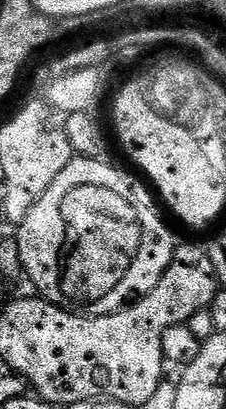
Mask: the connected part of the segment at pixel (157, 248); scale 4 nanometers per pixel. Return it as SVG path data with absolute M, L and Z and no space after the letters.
M75 156L71 158L68 168L64 168L64 172L60 172L60 176L56 176L56 180L52 180L52 184L48 184L48 192L44 192L38 197L36 204L32 204L28 216L24 216L24 220L17 223L16 226L16 230L18 230L18 235L16 235L18 260L21 269L26 269L27 276L34 281L34 286L38 289L35 291L47 302L54 302L57 306L62 306L62 294L58 292L58 286L56 286L58 272L54 270L56 268L56 252L62 242L62 220L58 214L58 206L60 206L64 194L78 184L104 184L104 186L110 186L110 188L122 192L126 198L130 198L134 202L152 204L151 206L142 206L144 212L140 212L140 216L144 220L146 234L144 234L142 250L140 250L136 262L132 262L130 274L124 278L124 282L118 286L118 290L114 294L110 294L104 302L100 302L98 306L92 308L92 314L114 314L123 306L141 298L142 295L150 294L152 288L156 288L156 284L164 276L166 269L170 267L170 261L174 259L176 241L174 242L173 232L166 227L165 220L158 215L160 206L155 195L150 193L149 196L134 198L138 192L139 183L132 175L117 170L110 160Z

